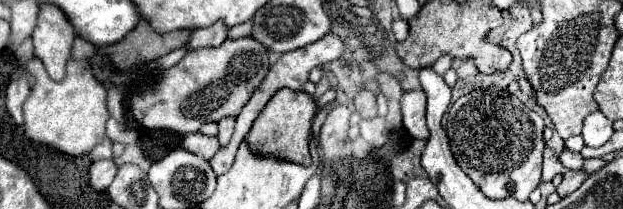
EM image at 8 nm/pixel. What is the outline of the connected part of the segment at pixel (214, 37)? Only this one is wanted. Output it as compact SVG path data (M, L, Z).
M216 21L210 27L204 29L194 29L188 45L190 49L200 49L200 47L218 47L224 39L228 37L228 27L224 21Z

